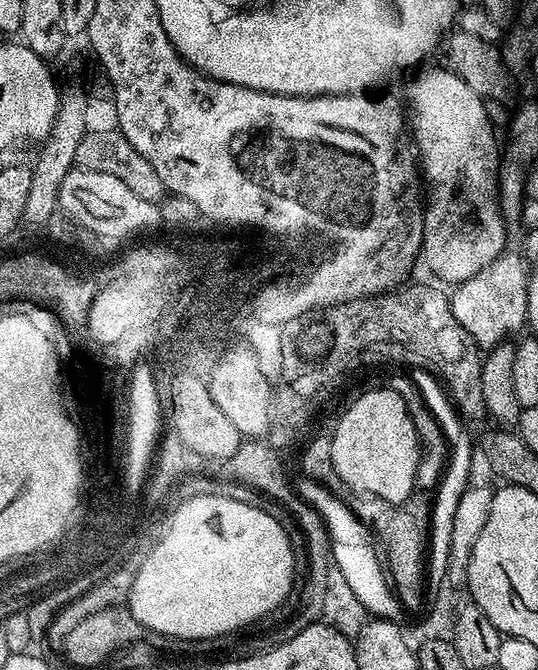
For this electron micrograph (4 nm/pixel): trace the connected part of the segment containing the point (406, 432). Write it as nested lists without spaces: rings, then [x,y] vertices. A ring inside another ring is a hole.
[[[389,386],[379,387],[375,396],[357,402],[332,438],[334,470],[341,485],[385,504],[404,504],[413,495],[421,451],[417,421],[410,418],[406,402]]]

